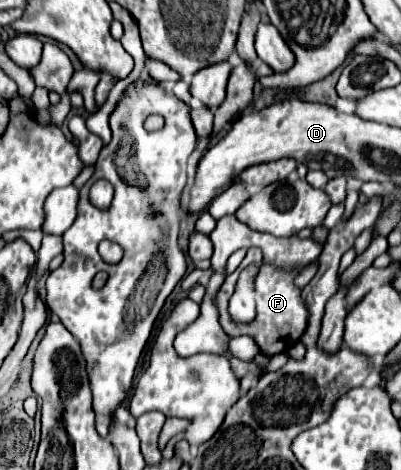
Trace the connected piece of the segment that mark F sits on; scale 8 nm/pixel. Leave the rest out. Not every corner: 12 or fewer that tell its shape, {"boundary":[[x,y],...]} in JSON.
{"boundary":[[262,265],[256,317],[236,325],[230,291],[218,291],[220,323],[230,337],[250,335],[266,355],[290,349],[308,311],[296,275]]}

